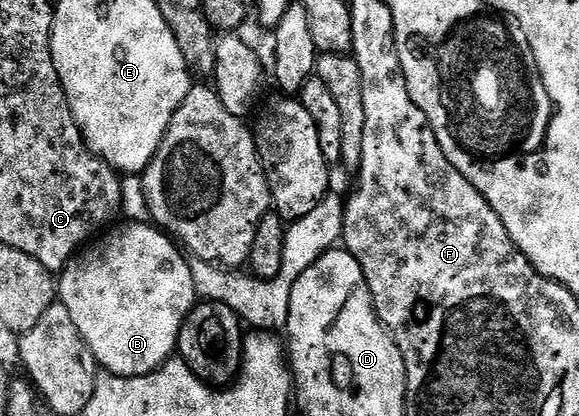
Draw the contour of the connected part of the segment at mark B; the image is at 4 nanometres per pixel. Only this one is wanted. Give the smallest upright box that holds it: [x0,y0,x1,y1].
[59,222,198,379]

